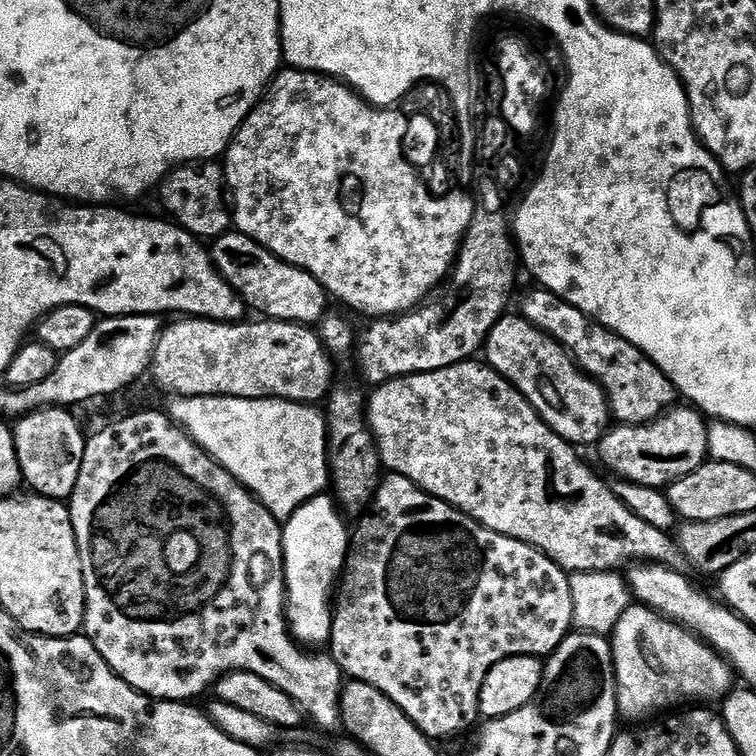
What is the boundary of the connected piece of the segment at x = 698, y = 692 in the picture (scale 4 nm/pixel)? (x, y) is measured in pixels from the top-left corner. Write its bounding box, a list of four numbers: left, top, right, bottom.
[614,610,734,716]

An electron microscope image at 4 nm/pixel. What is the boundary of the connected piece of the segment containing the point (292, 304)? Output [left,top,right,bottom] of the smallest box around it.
[216,239,330,326]

